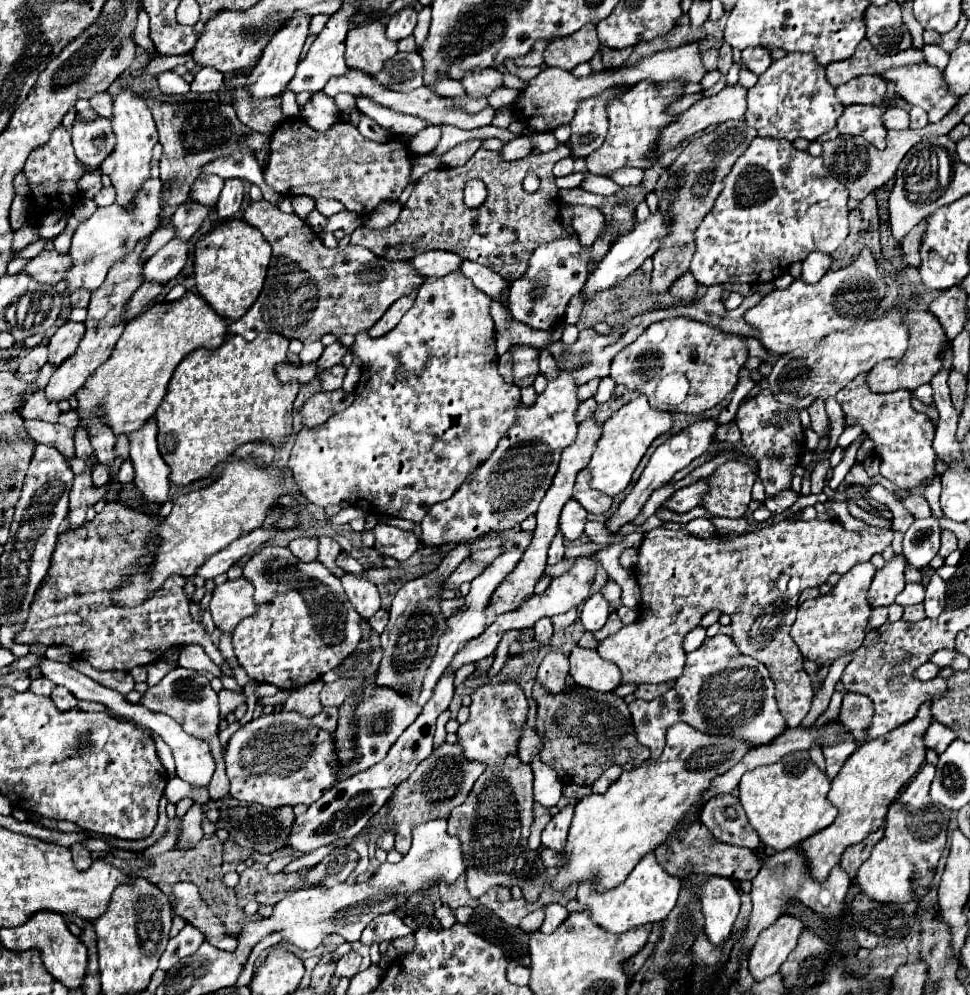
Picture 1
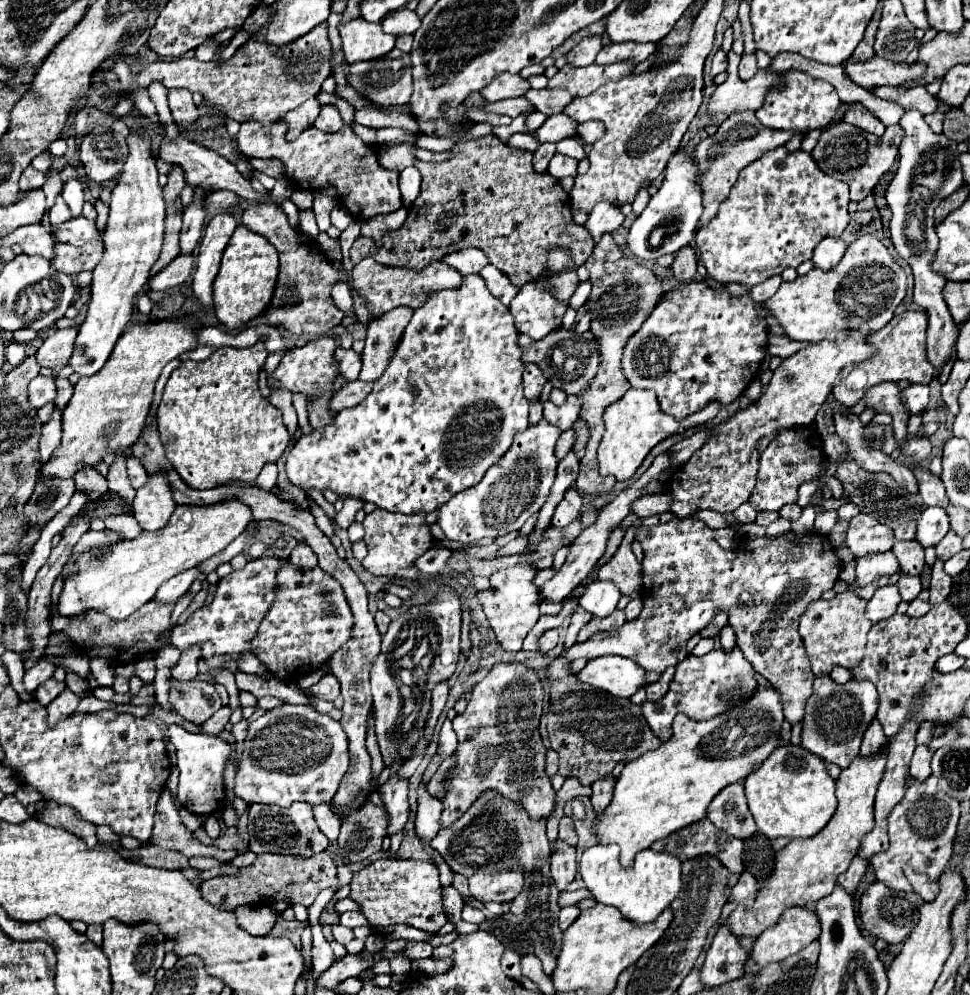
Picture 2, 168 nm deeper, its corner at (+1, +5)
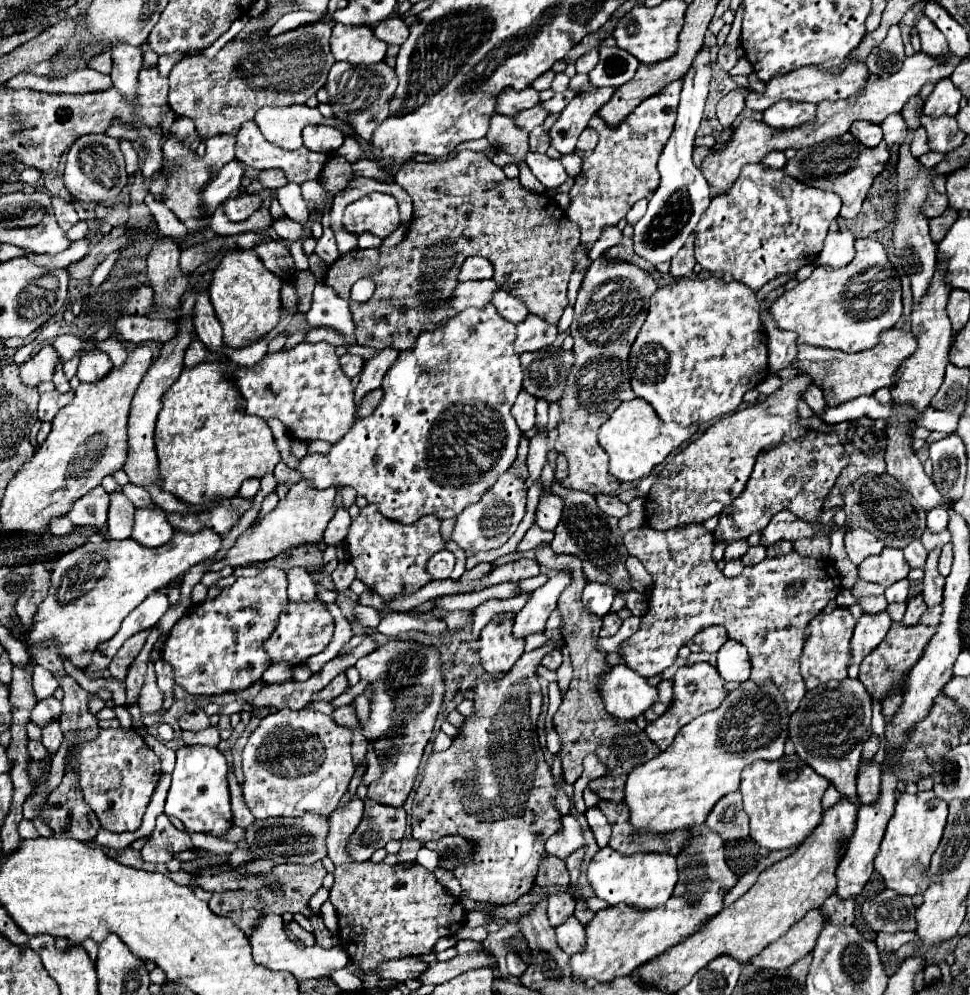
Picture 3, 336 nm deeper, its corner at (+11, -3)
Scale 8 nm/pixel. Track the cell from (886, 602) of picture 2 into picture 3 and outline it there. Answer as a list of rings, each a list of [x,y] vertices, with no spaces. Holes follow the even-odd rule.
[[[880,611],[880,613],[864,613],[856,627],[854,627],[854,635],[852,635],[852,665],[848,669],[848,677],[854,679],[858,677],[858,665],[860,659],[864,659],[864,655],[868,655],[874,647],[878,647],[878,643],[886,637],[886,631],[890,629],[892,621],[888,611]]]

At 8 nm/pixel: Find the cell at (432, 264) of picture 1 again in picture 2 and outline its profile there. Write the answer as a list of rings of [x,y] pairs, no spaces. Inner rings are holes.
[[[462,249],[458,253],[446,255],[444,263],[460,271],[462,275],[470,275],[470,273],[480,273],[488,265],[488,257],[480,249]]]

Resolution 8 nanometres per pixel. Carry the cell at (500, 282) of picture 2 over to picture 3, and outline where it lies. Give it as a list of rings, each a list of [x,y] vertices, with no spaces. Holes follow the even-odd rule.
[[[502,289],[494,291],[492,305],[496,307],[496,311],[498,311],[504,319],[508,319],[508,321],[512,321],[512,323],[520,323],[520,321],[528,315],[526,305],[524,305],[520,299],[516,299],[514,295],[510,295],[510,293],[502,291]]]

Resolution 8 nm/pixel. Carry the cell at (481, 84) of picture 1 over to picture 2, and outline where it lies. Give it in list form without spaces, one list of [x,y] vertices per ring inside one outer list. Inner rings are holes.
[[[502,73],[502,75],[494,77],[492,83],[488,83],[480,91],[480,95],[486,101],[502,101],[502,99],[510,99],[510,97],[524,97],[528,89],[530,89],[530,83],[524,77],[512,75],[512,73]]]

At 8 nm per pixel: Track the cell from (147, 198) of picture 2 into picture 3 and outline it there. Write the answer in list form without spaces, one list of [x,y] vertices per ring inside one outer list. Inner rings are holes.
[[[92,349],[80,351],[80,363],[78,363],[78,373],[76,377],[82,383],[96,383],[98,379],[102,379],[108,371],[112,369],[112,361],[108,357],[108,353],[100,351],[100,349]]]

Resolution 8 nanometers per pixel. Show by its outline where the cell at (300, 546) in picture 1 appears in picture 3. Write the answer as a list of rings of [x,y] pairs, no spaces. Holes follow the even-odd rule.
[[[292,567],[288,569],[288,597],[292,601],[300,599],[314,599],[316,589],[314,589],[314,579],[304,567]]]

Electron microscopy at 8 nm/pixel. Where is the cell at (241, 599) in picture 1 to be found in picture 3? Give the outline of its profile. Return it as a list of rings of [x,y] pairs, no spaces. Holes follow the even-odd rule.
[[[262,567],[256,577],[238,577],[232,587],[220,591],[218,597],[204,601],[192,607],[192,617],[182,615],[170,631],[170,637],[162,649],[162,659],[174,667],[174,679],[180,687],[184,687],[190,695],[216,695],[224,691],[244,689],[262,679],[262,673],[270,667],[270,659],[266,659],[266,651],[262,647],[262,639],[274,631],[278,625],[278,615],[282,605],[288,603],[286,595],[286,573],[278,567]]]

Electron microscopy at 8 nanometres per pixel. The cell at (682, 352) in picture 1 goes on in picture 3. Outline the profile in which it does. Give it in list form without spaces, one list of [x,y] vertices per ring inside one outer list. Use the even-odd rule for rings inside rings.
[[[708,277],[708,279],[680,279],[680,281],[672,281],[670,285],[658,287],[656,293],[650,299],[650,309],[648,309],[648,319],[642,325],[636,341],[632,343],[630,349],[630,357],[628,357],[628,371],[630,371],[630,385],[632,391],[636,393],[636,397],[648,401],[654,411],[658,413],[658,417],[662,421],[674,421],[678,425],[692,425],[692,423],[706,423],[718,417],[724,417],[732,411],[738,409],[738,405],[742,403],[742,395],[750,389],[754,389],[762,379],[766,379],[768,375],[768,365],[766,365],[766,335],[764,335],[764,327],[760,321],[760,313],[758,313],[758,301],[754,297],[754,291],[750,291],[746,285],[742,283],[724,283],[718,277]]]

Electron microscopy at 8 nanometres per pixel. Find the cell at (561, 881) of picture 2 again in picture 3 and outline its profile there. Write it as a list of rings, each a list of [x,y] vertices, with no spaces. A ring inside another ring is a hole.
[[[566,891],[552,893],[548,897],[548,919],[550,919],[552,927],[562,923],[562,919],[570,917],[574,913],[574,905],[576,905],[574,899]]]

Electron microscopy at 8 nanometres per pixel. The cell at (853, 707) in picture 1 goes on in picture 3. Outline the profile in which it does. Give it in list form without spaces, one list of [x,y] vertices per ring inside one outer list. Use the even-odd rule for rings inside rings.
[[[868,759],[860,765],[856,783],[858,783],[858,797],[862,799],[862,803],[874,803],[874,799],[878,799],[878,783],[880,783],[880,763],[876,763],[874,759]]]

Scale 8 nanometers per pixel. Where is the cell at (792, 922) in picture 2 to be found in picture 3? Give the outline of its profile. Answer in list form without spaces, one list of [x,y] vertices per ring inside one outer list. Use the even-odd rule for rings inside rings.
[[[818,909],[808,911],[804,919],[794,923],[786,935],[770,943],[760,955],[752,957],[750,963],[762,969],[786,969],[806,953],[814,949],[818,933],[822,931],[824,917]]]

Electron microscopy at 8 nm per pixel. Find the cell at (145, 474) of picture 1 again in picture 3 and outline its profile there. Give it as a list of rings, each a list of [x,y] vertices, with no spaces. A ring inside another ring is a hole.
[[[142,507],[134,513],[132,539],[146,547],[158,547],[172,539],[172,525],[160,507]]]

